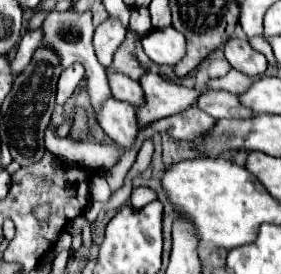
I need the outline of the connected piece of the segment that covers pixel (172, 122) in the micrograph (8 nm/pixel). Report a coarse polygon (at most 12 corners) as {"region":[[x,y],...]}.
{"region":[[196,105],[140,129],[142,145],[154,133],[194,141],[212,129],[214,117]]}

